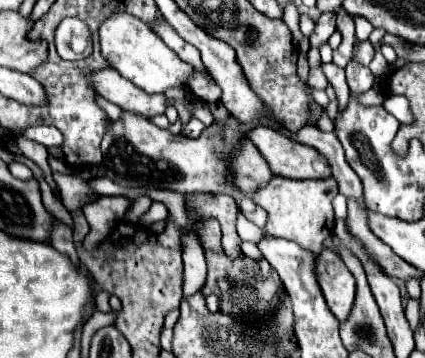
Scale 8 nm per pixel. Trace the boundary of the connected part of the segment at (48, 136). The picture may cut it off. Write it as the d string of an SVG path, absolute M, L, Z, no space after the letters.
M45 125L29 127L21 135L31 139L31 141L37 141L37 143L41 143L45 147L59 147L63 143L63 135L55 127L45 127Z

